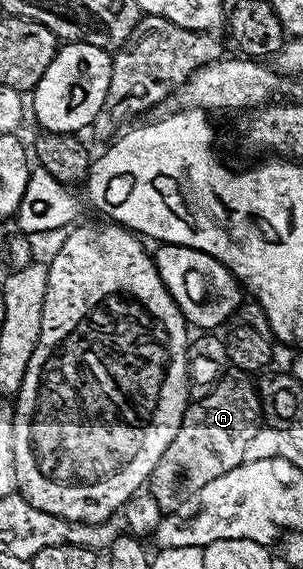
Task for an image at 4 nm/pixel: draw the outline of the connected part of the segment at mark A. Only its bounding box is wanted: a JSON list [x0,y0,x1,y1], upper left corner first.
[148,368,263,513]

